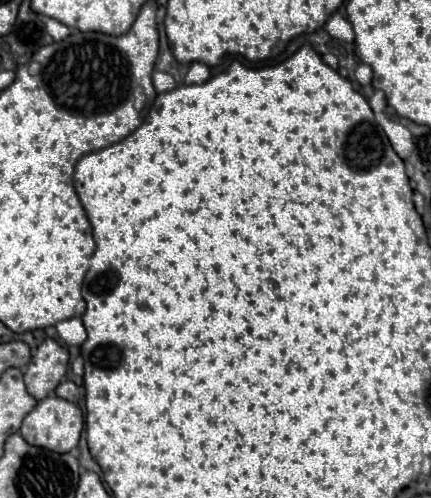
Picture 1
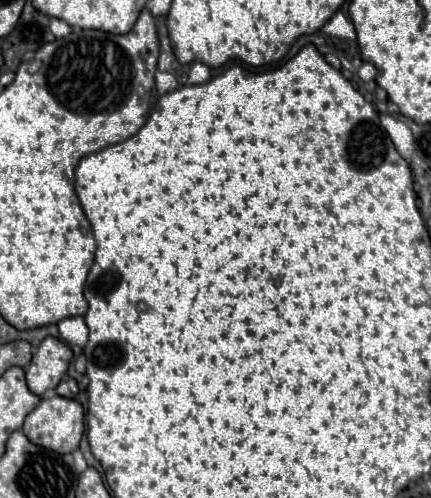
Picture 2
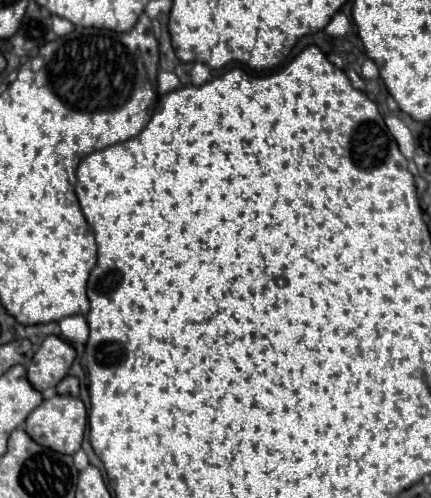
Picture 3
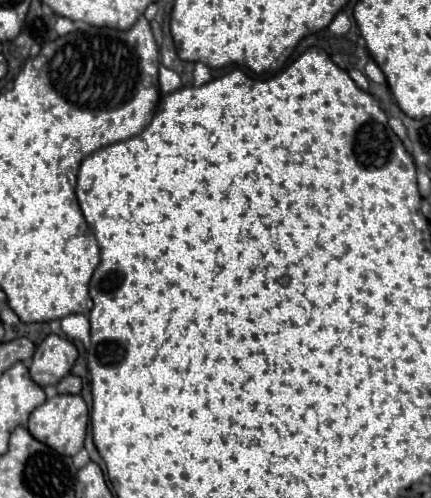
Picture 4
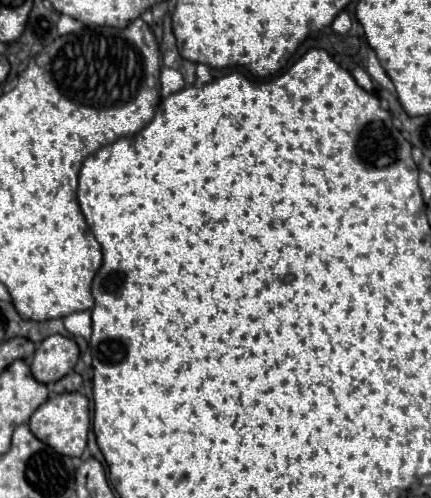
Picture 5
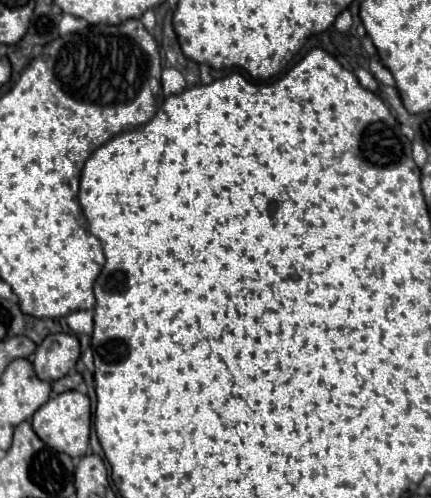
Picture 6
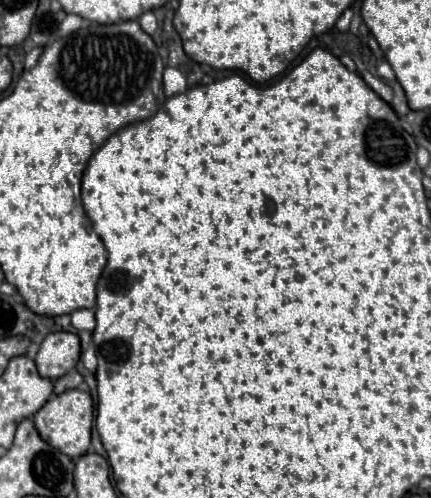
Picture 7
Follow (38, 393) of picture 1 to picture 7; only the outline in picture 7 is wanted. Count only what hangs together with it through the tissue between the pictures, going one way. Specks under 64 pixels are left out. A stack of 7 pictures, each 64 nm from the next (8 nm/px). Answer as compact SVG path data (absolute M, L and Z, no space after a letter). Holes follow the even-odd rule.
M52 332L40 344L36 366L40 376L56 380L76 366L80 358L80 338L74 332Z

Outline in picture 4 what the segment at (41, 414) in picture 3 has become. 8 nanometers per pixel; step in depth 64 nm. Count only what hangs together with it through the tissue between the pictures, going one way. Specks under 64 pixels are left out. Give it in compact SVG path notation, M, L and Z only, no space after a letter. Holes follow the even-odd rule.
M56 394L52 400L46 400L42 406L38 406L28 420L30 434L64 456L76 456L84 448L86 426L88 426L88 406L80 394Z

